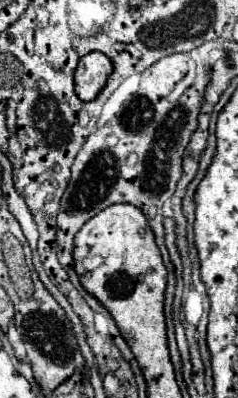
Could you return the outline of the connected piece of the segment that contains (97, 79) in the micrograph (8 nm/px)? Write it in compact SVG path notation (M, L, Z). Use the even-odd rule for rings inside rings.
M90 52L86 54L78 68L76 68L76 76L74 76L74 88L80 100L84 102L92 102L102 88L106 86L110 74L112 74L114 66L110 62L108 56L104 56L102 52Z

